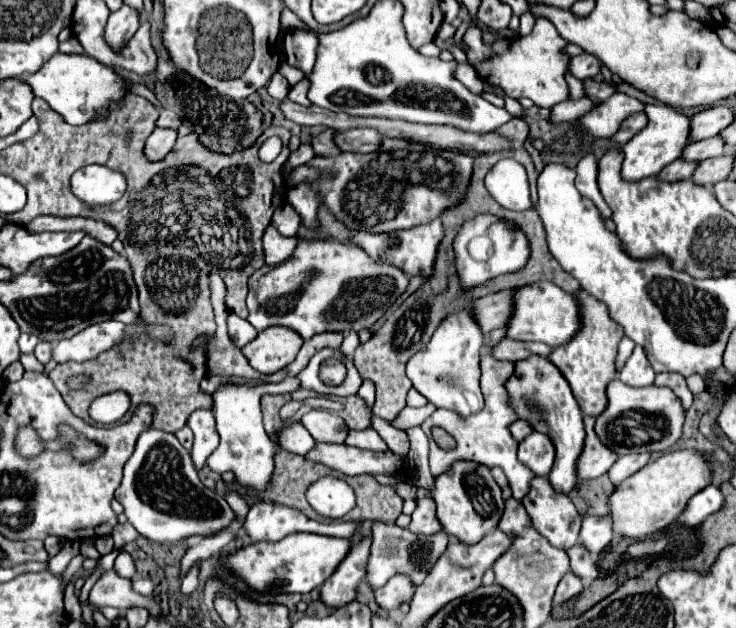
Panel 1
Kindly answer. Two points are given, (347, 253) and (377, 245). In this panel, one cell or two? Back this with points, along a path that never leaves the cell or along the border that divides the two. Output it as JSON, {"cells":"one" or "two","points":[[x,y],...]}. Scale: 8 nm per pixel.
{"cells":"two","points":[[299,240],[317,238],[331,241],[331,239],[336,239],[343,243],[357,244],[364,248],[372,258],[398,266],[409,277]]}

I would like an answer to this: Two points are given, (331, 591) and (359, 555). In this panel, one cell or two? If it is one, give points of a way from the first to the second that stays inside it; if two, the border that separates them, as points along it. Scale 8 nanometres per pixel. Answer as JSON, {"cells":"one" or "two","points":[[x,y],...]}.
{"cells":"one","points":[[342,573]]}

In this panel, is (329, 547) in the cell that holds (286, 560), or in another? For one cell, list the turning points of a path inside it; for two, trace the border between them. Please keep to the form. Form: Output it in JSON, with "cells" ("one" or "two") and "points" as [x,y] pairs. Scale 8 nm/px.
{"cells":"one","points":[[293,552]]}

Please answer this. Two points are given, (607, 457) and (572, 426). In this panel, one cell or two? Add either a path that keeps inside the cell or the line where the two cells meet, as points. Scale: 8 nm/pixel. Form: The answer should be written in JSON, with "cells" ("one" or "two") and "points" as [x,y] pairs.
{"cells":"two","points":[[580,480],[579,473],[577,473],[577,465],[579,464],[580,454],[582,454],[583,452],[584,442],[586,439],[583,415]]}

